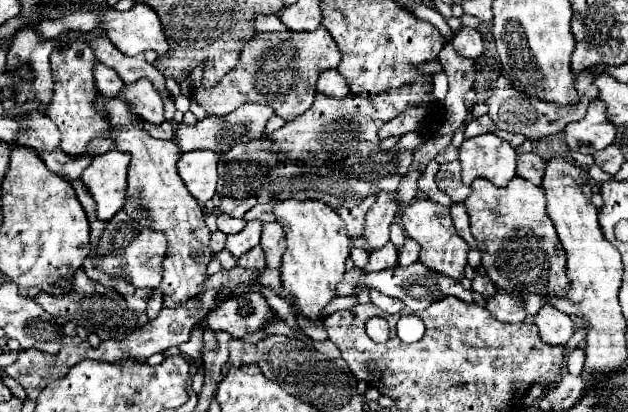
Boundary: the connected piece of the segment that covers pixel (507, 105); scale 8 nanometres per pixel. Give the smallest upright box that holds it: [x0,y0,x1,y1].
[487,72,597,140]

